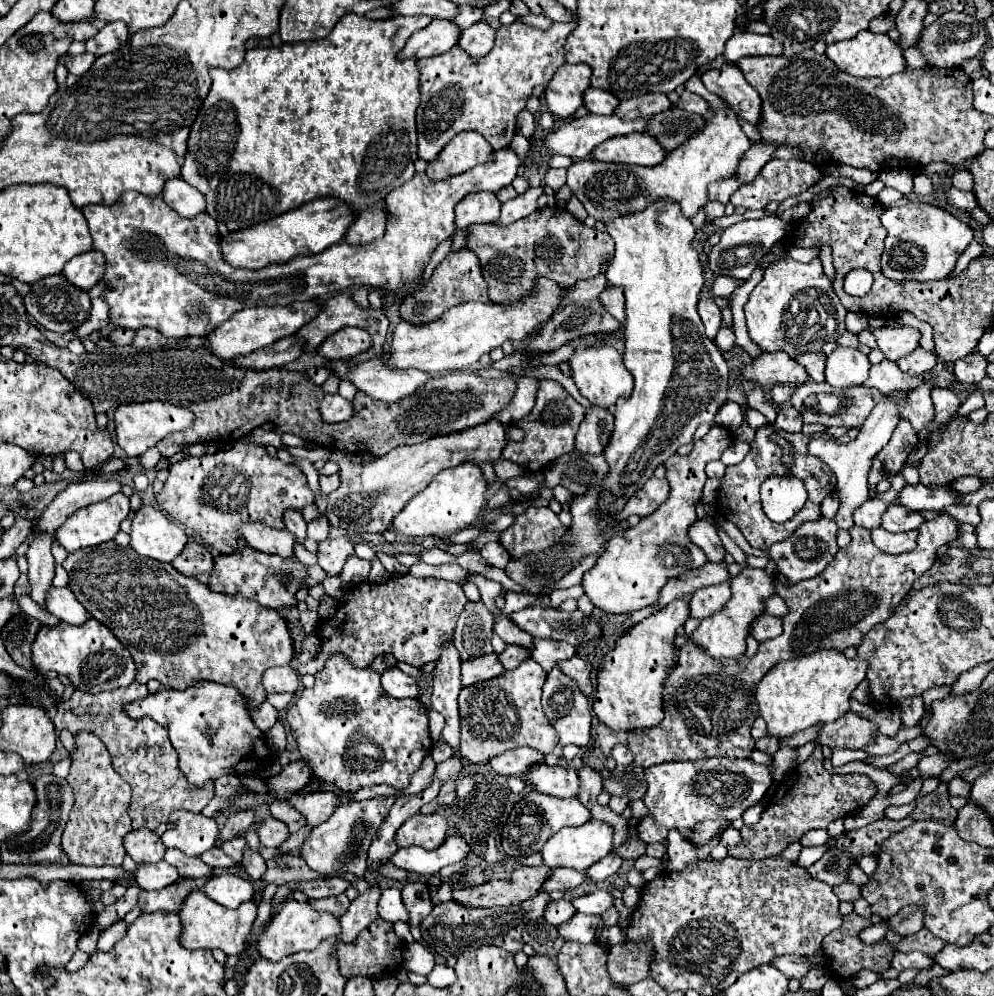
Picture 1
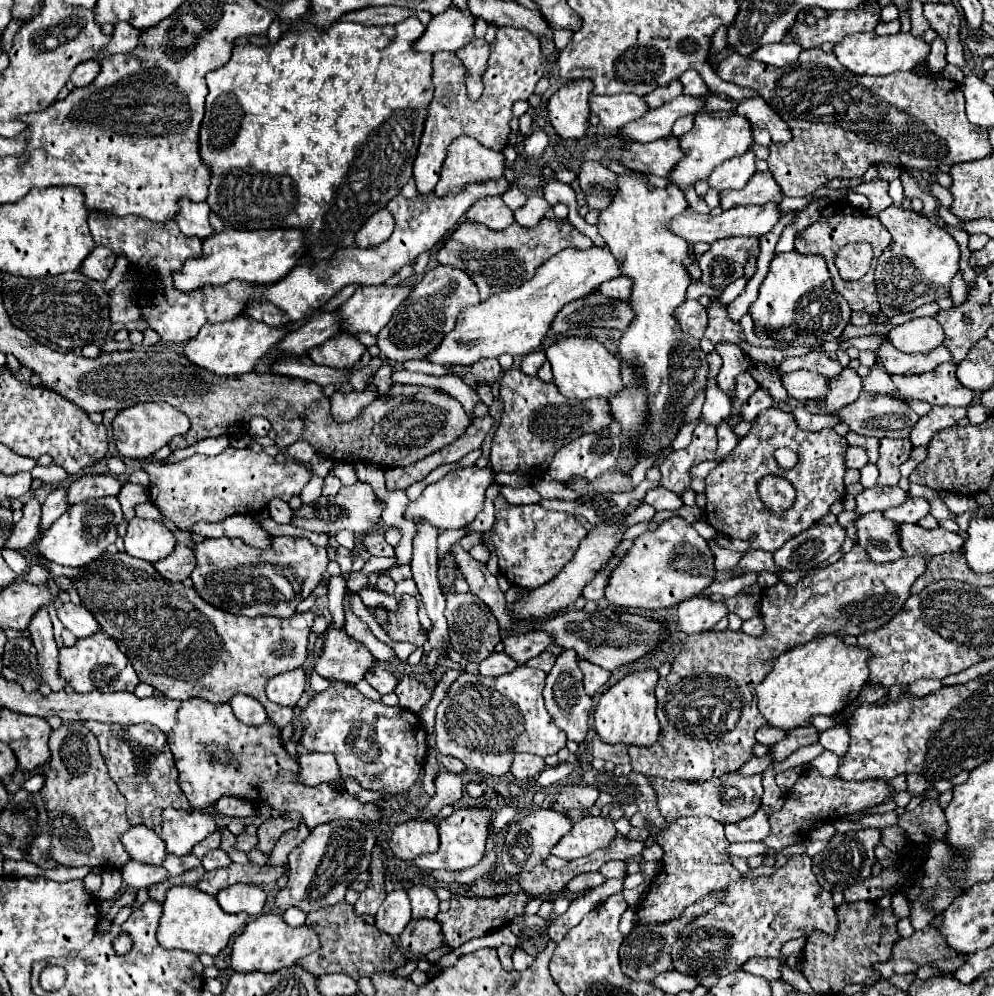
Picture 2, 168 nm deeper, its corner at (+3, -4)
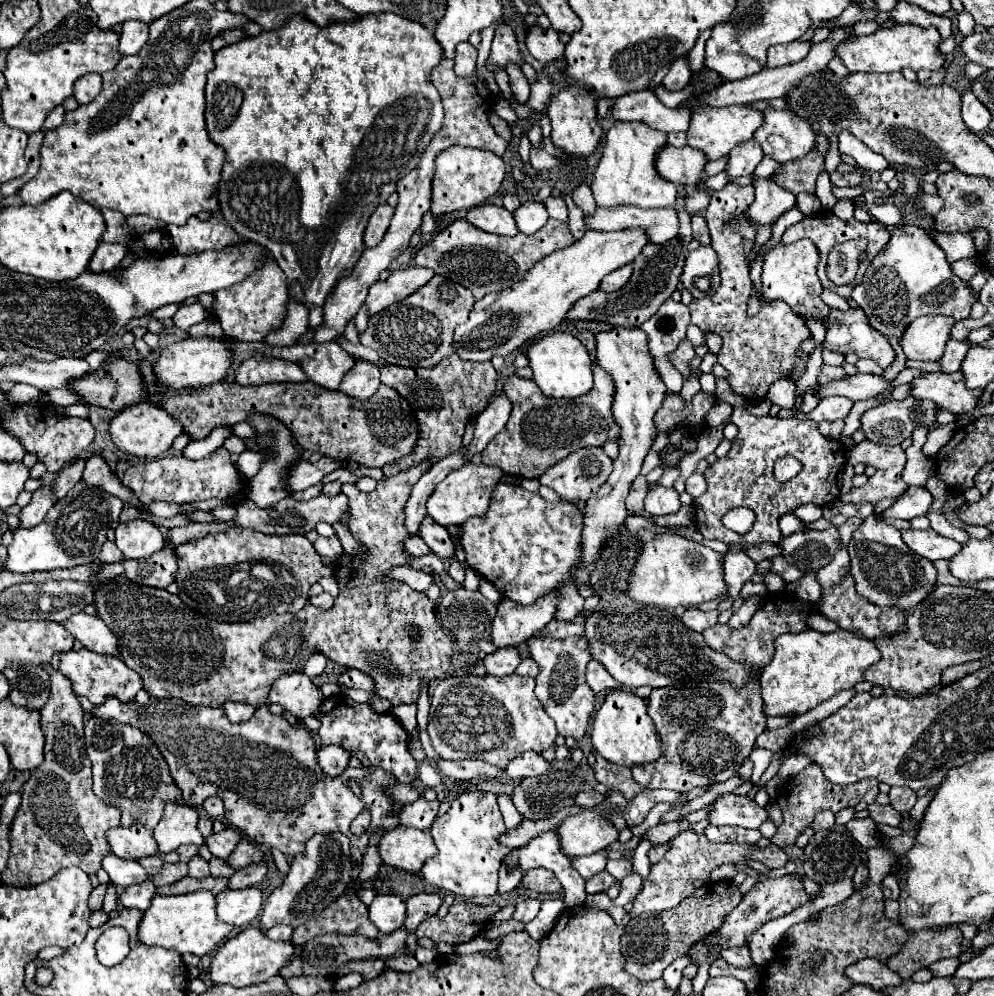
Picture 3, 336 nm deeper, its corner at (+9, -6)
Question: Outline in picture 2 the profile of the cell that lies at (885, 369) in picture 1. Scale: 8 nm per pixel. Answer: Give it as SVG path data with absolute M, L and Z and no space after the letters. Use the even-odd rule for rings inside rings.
M942 364L936 370L918 376L892 376L892 380L900 398L926 400L932 406L968 408L974 398L974 392L958 382L954 364Z

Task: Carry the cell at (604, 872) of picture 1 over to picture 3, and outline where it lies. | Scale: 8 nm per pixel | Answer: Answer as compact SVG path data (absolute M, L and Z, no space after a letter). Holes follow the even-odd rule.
M624 858L624 860L608 860L608 864L606 864L606 872L610 872L616 880L624 880L626 876L632 874L630 858Z

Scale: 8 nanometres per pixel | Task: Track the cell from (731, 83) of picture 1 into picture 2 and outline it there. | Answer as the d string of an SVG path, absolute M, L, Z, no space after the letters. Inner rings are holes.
M748 98L740 102L736 112L752 122L756 144L768 148L770 144L790 142L792 138L790 126L762 98Z

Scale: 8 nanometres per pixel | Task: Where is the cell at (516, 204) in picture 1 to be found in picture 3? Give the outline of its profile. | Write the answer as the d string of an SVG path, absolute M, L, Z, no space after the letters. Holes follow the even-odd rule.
M536 200L524 202L520 208L516 208L512 212L512 216L514 216L516 226L518 226L518 230L522 234L534 234L534 232L538 232L546 224L546 220L548 220L546 208L540 202L536 202Z

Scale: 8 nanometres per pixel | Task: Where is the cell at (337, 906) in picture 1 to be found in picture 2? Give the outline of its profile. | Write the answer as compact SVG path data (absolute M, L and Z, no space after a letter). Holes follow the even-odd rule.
M338 902L324 910L310 912L306 916L306 924L312 930L316 930L316 934L320 938L320 950L306 958L300 958L298 966L304 966L304 970L314 976L342 972L342 974L358 980L362 976L374 974L376 970L396 970L406 964L404 952L394 944L394 940L388 934L382 934L374 926L374 918L354 914L354 906L350 906L346 902Z

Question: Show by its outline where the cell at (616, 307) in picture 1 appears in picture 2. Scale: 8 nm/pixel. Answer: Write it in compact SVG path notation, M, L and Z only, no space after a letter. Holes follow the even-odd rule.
M618 276L618 278L608 280L600 286L600 292L610 298L628 298L630 290L632 290L632 282L626 276Z

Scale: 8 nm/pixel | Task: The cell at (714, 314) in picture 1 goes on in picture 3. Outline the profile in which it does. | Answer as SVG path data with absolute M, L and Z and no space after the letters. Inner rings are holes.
M666 300L658 312L646 320L640 328L648 336L648 346L654 356L656 366L660 368L662 380L666 384L668 394L678 394L682 390L682 376L668 362L668 354L678 348L678 344L686 338L686 330L690 326L690 310L682 302Z

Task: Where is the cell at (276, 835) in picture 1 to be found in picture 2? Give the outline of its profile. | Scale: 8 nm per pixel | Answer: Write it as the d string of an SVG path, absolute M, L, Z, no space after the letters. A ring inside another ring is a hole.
M248 824L246 828L244 828L244 832L238 836L238 840L236 840L236 850L240 850L240 852L250 852L252 848L256 848L256 844L258 844L258 836L256 836L256 826L252 826L252 824Z

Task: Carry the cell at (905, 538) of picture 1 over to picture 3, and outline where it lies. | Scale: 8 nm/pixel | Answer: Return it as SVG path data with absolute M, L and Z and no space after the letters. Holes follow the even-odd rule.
M908 528L902 532L902 540L908 544L912 552L916 552L922 558L928 558L930 562L940 560L940 558L952 558L962 548L956 540L944 538L932 528L930 530Z

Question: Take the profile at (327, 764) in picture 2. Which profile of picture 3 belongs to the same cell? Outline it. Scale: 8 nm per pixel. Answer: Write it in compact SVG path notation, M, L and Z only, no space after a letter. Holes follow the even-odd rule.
M324 746L318 750L318 764L322 770L326 770L328 776L340 776L350 762L350 754L344 752L344 748L336 746Z

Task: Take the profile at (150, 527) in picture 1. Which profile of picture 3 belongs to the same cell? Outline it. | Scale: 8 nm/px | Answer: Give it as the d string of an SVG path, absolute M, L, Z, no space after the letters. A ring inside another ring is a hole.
M148 520L120 522L116 528L116 546L124 554L124 560L150 558L166 546L166 538L160 528Z

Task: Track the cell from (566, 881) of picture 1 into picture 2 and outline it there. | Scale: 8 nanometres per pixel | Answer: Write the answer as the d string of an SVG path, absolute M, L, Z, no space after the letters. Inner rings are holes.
M588 872L588 874L576 876L576 878L566 886L566 890L568 890L570 894L580 894L580 892L586 892L586 890L590 890L590 888L596 888L596 886L600 886L600 884L604 884L604 882L606 882L606 878L604 878L600 872Z

